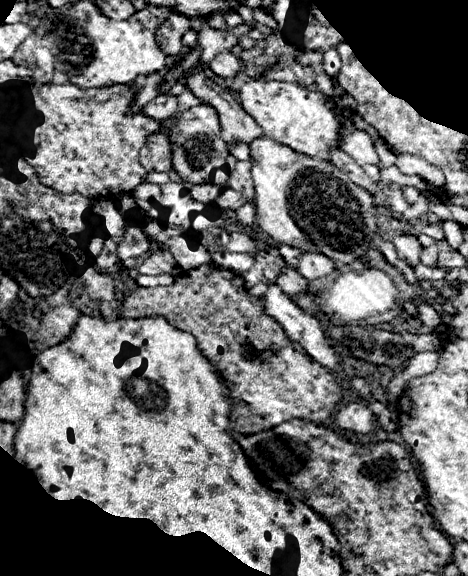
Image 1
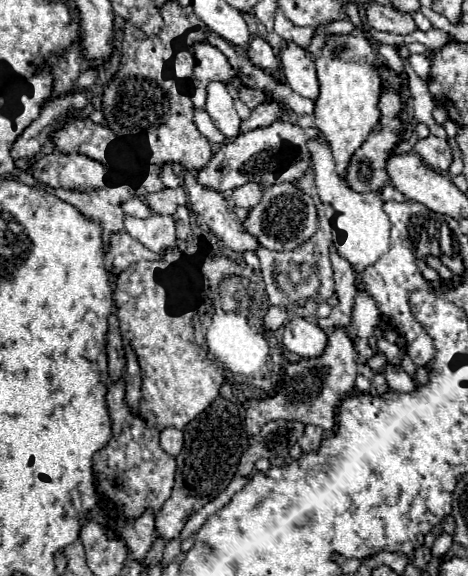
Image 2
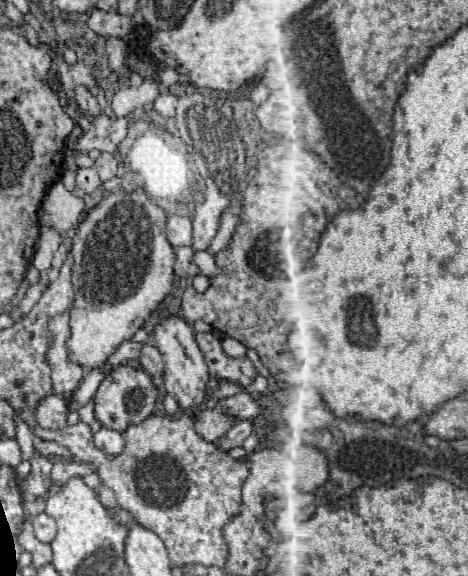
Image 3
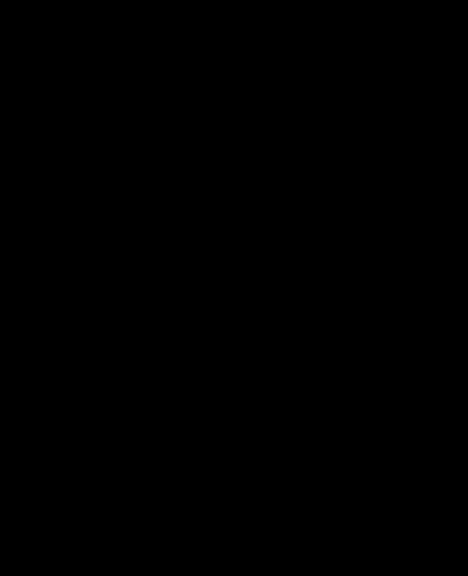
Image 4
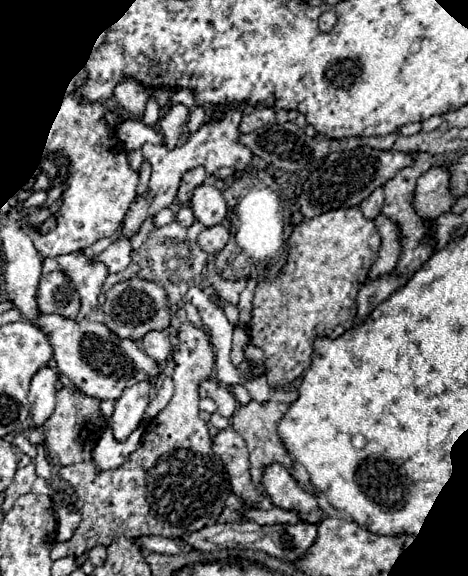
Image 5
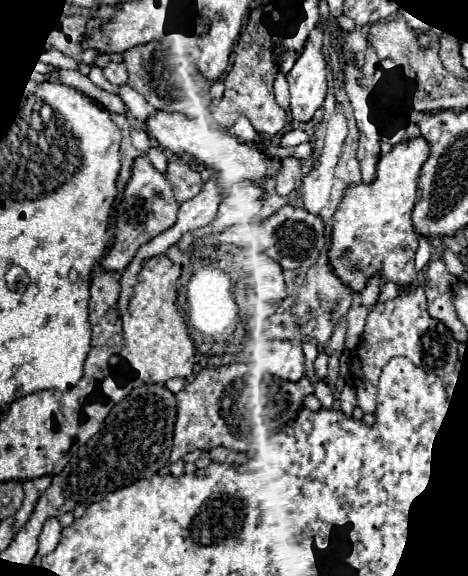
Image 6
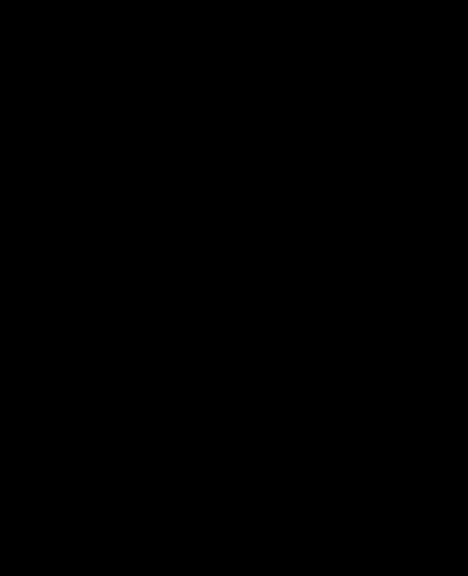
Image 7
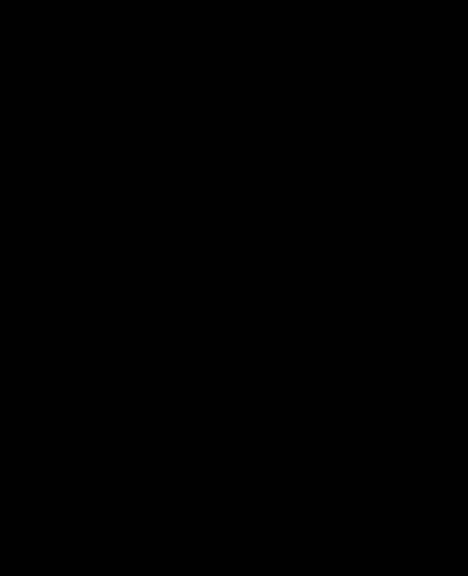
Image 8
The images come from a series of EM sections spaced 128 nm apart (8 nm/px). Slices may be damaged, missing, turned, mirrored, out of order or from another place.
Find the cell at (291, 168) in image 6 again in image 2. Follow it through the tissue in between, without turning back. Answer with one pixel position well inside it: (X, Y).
(247, 195)

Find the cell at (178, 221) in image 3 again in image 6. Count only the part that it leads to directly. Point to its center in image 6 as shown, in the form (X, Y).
(285, 360)

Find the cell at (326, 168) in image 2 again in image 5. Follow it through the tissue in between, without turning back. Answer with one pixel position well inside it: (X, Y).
(88, 276)

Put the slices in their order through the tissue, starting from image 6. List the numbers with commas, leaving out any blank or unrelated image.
6, 2, 5, 1, 3

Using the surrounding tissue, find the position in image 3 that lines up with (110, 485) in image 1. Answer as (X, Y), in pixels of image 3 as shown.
(467, 290)

